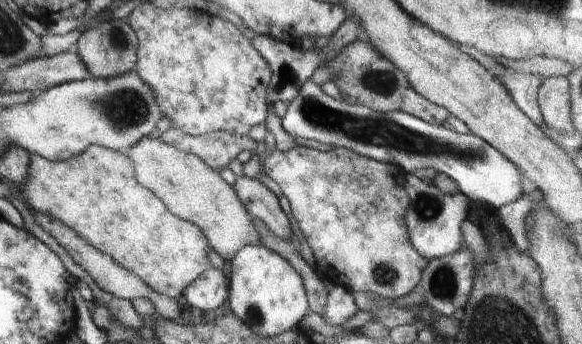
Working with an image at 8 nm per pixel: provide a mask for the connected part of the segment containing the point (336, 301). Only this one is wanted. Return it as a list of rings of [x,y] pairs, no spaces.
[[[334,284],[329,290],[328,302],[322,318],[332,326],[342,326],[356,314],[356,311],[358,308],[350,288],[342,288]]]

